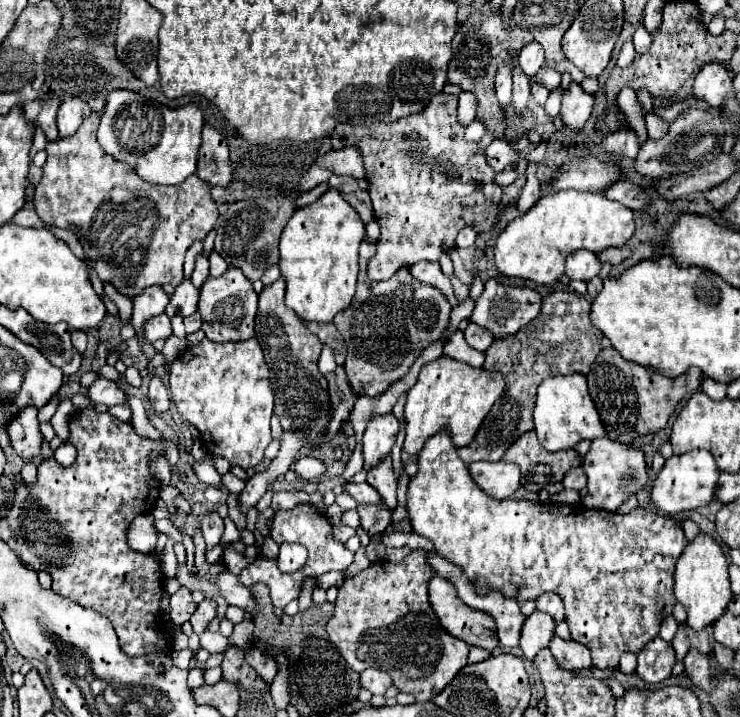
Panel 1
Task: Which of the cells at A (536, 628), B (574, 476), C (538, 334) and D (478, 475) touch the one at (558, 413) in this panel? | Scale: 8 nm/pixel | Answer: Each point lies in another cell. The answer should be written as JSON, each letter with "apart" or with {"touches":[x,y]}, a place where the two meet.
{"A":"apart","B":"apart","C":{"touches":[543,381]},"D":"apart"}

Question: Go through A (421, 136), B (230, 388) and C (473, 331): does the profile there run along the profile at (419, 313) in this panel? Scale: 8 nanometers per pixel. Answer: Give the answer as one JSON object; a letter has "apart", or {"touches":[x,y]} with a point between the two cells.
{"A":{"touches":[379,279]},"B":"apart","C":"apart"}

